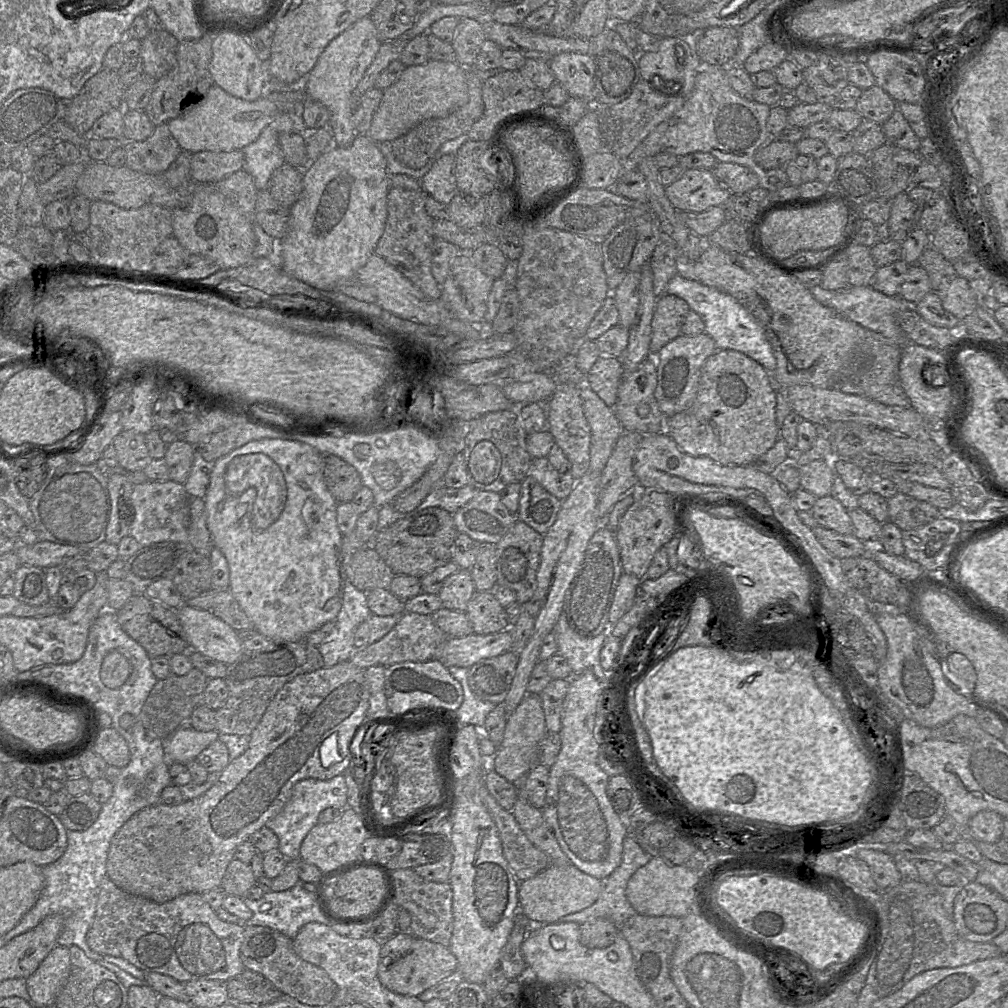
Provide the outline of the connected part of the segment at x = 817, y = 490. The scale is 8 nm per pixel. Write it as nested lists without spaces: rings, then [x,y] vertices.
[[[832,453],[831,456],[827,459],[823,460],[814,460],[804,466],[799,466],[799,471],[800,471],[800,487],[809,493],[813,494],[817,498],[822,498],[825,496],[830,496],[831,495],[831,489],[833,485],[833,481],[835,478],[835,473],[833,469],[830,468],[830,461],[833,459],[836,463],[838,459],[846,459],[846,458],[839,458],[836,454]]]

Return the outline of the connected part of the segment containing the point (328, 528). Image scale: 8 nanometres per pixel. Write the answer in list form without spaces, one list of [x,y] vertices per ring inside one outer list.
[[[263,438],[250,441],[220,457],[210,474],[207,492],[203,498],[207,510],[207,527],[210,531],[213,545],[223,553],[227,560],[230,579],[229,590],[253,623],[253,628],[272,641],[304,641],[309,633],[319,629],[329,621],[335,621],[342,607],[346,584],[345,572],[340,567],[343,535],[337,526],[336,509],[338,503],[325,485],[323,469],[323,455],[311,445],[300,441]]]

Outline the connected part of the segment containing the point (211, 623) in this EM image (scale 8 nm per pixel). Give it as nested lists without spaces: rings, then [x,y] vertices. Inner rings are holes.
[[[183,603],[174,609],[188,643],[194,650],[226,665],[243,653],[238,632],[208,611]]]

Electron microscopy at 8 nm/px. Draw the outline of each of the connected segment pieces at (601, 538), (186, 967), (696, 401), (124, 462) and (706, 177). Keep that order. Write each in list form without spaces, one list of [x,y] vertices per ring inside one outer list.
[[[601,524],[591,538],[582,565],[564,600],[564,614],[569,626],[580,636],[594,638],[610,629],[609,610],[614,592],[623,573],[615,531]]]
[[[107,876],[102,880],[94,921],[86,934],[87,944],[93,951],[120,957],[144,973],[164,974],[183,984],[198,980],[227,982],[241,974],[245,970],[241,960],[243,939],[244,925],[220,920],[203,900],[202,894],[188,893],[164,903],[156,903],[123,891]]]
[[[716,350],[702,366],[693,401],[683,411],[666,418],[666,428],[661,433],[669,435],[681,451],[693,457],[708,457],[727,466],[753,464],[780,437],[776,423],[776,393],[772,373],[758,362],[736,350]]]
[[[121,431],[113,440],[118,465],[127,470],[143,470],[152,460],[145,443],[145,434]]]
[[[687,168],[674,182],[665,187],[665,193],[678,211],[703,212],[710,207],[724,206],[731,197],[731,191],[722,185],[713,169]]]

